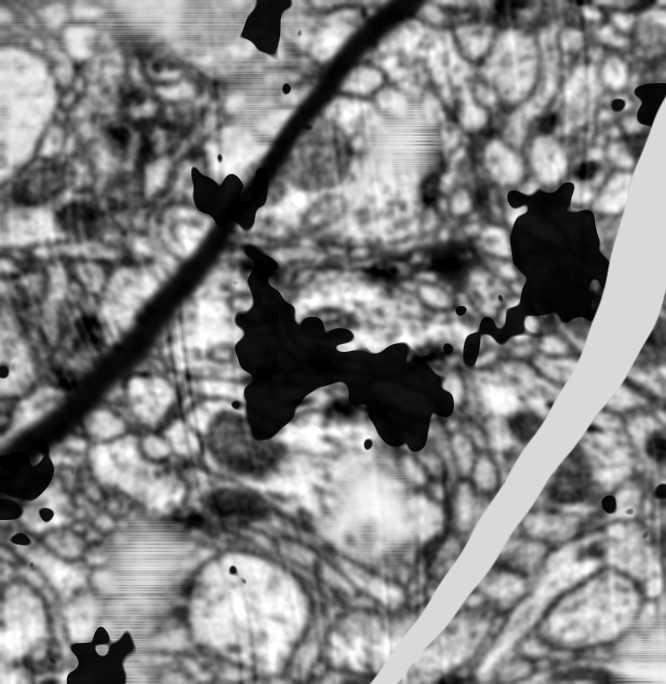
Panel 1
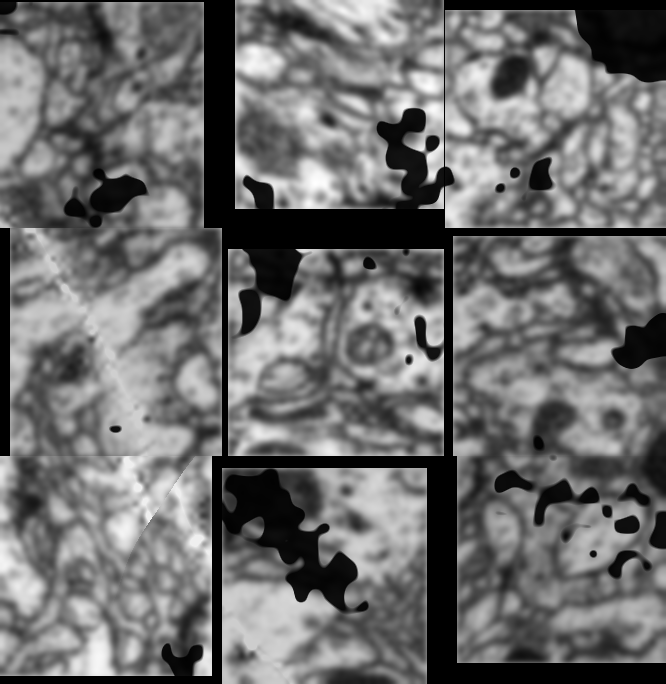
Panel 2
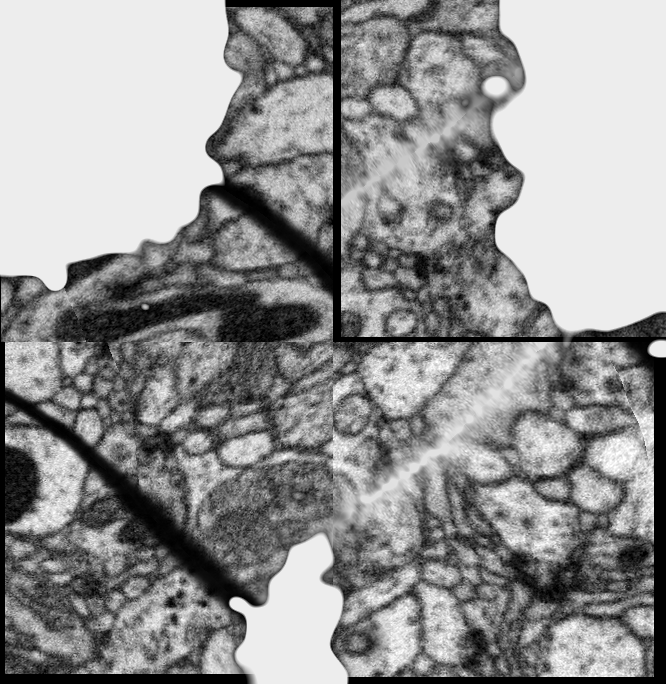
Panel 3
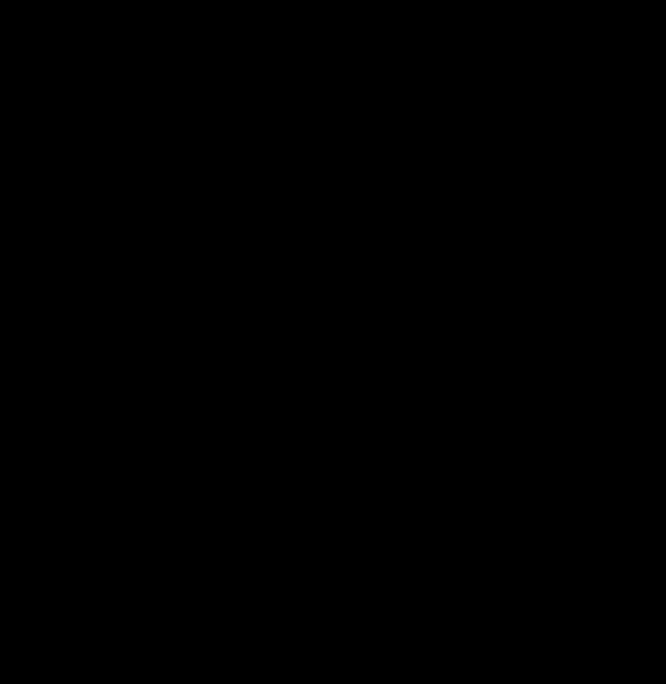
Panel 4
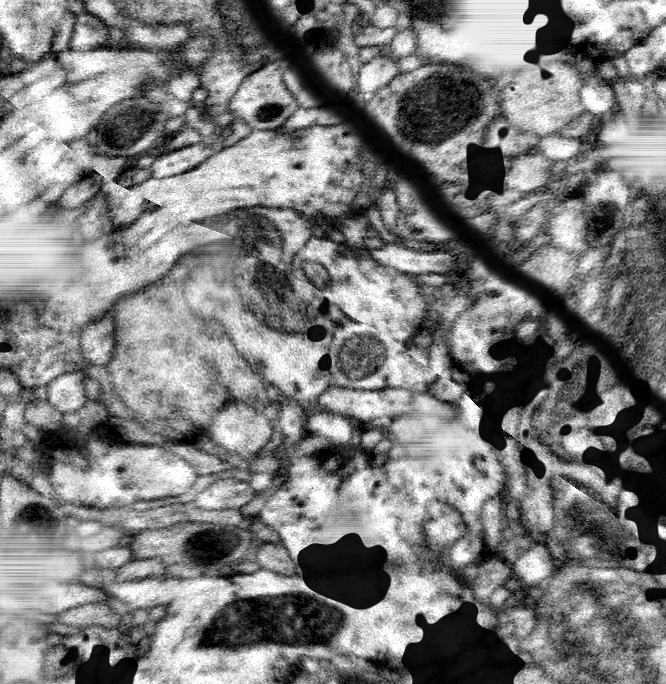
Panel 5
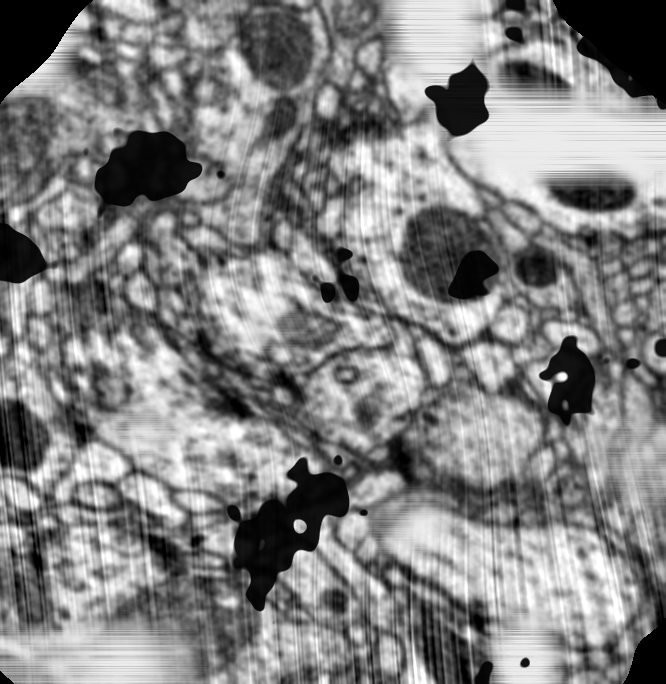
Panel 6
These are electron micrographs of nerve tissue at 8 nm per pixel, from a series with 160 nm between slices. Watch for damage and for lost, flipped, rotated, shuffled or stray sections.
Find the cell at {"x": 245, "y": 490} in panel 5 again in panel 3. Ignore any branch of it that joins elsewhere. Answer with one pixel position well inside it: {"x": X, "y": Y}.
{"x": 589, "y": 492}

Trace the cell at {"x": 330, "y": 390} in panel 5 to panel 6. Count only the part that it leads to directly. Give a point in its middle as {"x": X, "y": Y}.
{"x": 312, "y": 259}

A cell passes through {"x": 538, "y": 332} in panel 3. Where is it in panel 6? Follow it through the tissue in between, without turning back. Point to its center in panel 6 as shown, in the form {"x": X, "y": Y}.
{"x": 268, "y": 301}

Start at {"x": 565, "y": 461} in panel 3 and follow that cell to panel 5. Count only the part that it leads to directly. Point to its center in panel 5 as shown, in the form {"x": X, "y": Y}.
{"x": 241, "y": 430}

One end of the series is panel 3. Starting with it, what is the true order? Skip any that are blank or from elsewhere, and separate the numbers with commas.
3, 1, 2, 6, 5

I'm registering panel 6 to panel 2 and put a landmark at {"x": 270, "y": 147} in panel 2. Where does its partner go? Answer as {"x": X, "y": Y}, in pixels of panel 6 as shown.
{"x": 278, "y": 488}

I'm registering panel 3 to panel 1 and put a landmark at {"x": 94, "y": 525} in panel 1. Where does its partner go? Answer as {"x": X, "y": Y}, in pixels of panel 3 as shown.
{"x": 454, "y": 550}

